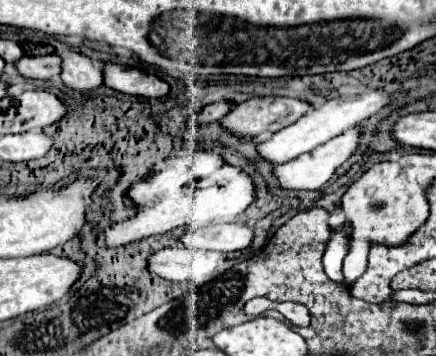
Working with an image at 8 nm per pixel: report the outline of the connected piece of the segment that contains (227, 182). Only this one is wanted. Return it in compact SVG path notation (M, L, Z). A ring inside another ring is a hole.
M197 152L191 158L193 158L193 172L191 174L195 174L193 176L195 182L185 188L183 196L173 198L167 204L161 202L161 208L159 208L159 202L157 202L151 208L139 210L135 216L105 228L99 234L97 244L105 246L105 248L119 248L119 246L137 242L137 240L153 236L153 234L165 234L165 232L169 232L173 228L179 228L179 226L201 228L201 226L211 226L211 224L219 224L219 222L233 222L233 218L237 214L241 214L255 200L255 186L253 186L251 178L239 168L233 168L233 166L227 166L227 164L221 166L223 160L221 160L219 154L215 154L215 152ZM197 178L201 178L201 180L197 180ZM199 210L207 210L207 214L197 214Z

